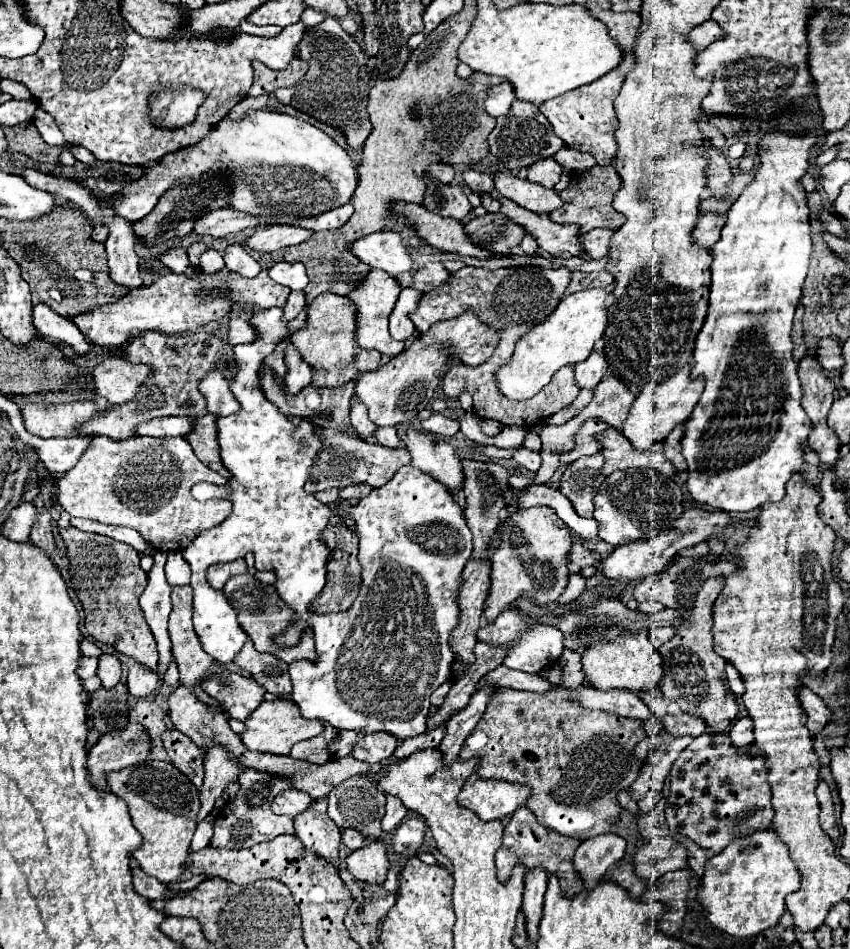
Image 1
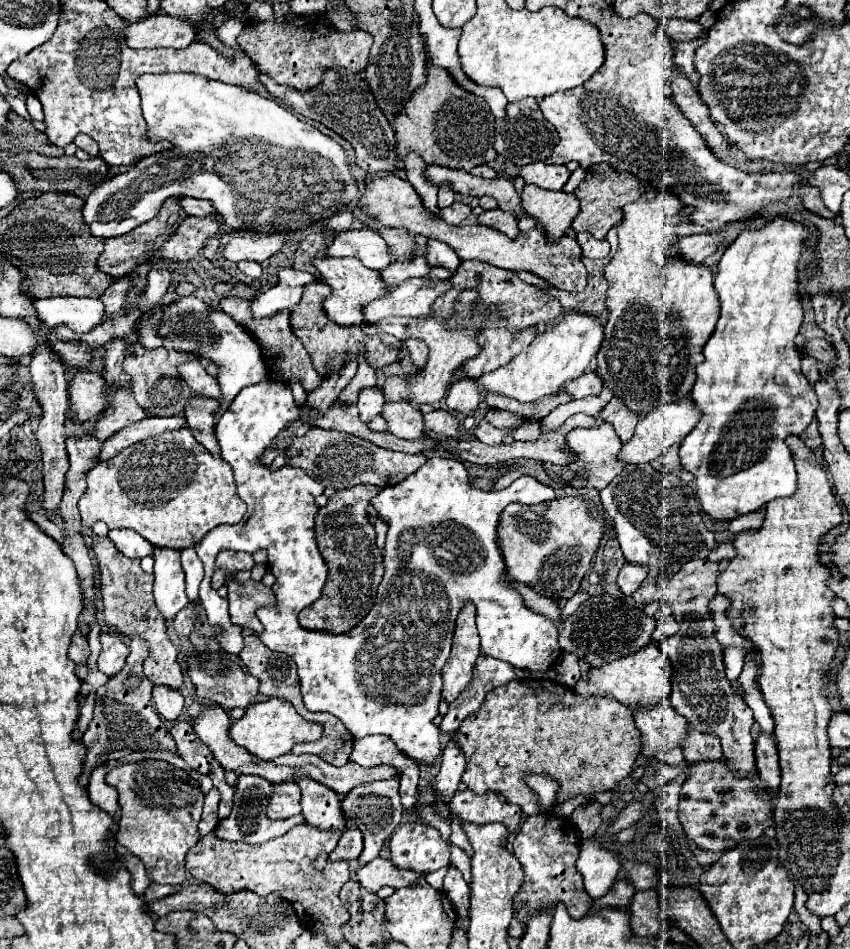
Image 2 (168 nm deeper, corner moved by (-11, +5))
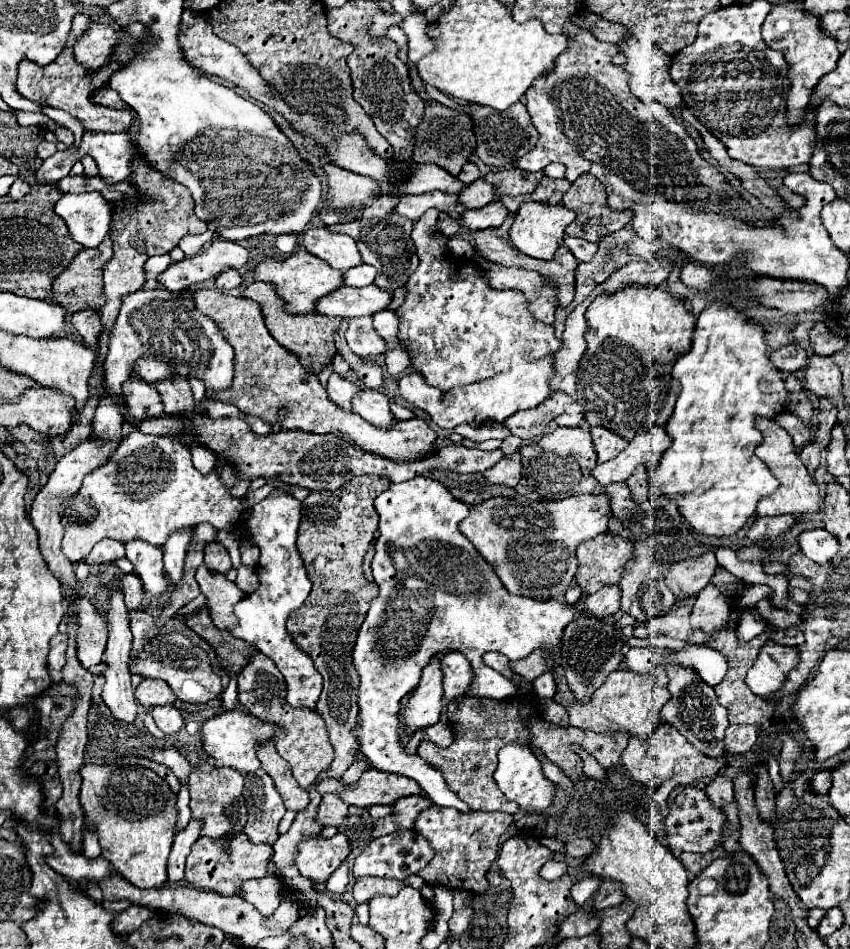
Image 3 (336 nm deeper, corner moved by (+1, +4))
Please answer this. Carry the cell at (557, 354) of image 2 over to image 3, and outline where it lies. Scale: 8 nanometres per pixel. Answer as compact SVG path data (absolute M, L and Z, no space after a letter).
M544 356L538 360L520 360L508 372L496 374L476 384L466 384L442 392L434 386L428 386L420 374L410 372L404 374L400 380L400 394L414 406L426 410L440 428L454 428L458 424L480 426L482 422L488 420L502 422L518 410L526 410L542 404L550 394L548 382L552 380L552 374L554 374L554 360L552 356Z

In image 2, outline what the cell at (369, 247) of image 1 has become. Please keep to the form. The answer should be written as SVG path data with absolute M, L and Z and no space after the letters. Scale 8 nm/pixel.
M372 229L336 233L326 247L328 257L356 257L368 269L384 269L392 263L386 241Z

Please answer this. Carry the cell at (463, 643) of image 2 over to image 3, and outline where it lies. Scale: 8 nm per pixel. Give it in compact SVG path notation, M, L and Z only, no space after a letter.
M436 654L436 658L428 662L428 666L422 670L422 680L418 688L408 700L408 706L404 710L404 722L408 732L432 726L440 718L442 698L444 698L444 690L442 690L444 674L440 670L440 660L442 654Z

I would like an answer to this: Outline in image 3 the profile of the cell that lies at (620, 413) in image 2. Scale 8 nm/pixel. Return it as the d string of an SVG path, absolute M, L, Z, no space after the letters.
M604 426L590 428L590 432L592 432L592 440L596 444L598 462L606 462L606 460L614 458L618 452L622 452L628 446L626 438L620 438L618 434L612 434L612 430L608 430Z

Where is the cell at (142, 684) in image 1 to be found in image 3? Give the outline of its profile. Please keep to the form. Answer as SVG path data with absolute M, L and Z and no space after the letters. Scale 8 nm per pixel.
M152 706L150 714L164 734L176 734L184 726L184 718L176 706Z

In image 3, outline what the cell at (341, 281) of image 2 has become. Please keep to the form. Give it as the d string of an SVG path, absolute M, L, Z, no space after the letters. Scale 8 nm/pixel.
M300 250L296 254L292 254L288 260L278 262L278 260L270 260L264 258L252 272L252 276L256 280L264 280L264 282L272 282L276 284L276 294L282 296L286 300L286 310L290 314L308 314L308 312L316 312L316 302L324 296L330 294L332 290L338 290L340 286L344 286L344 274L332 266L326 266L326 262L322 262L320 258L308 254L306 250Z

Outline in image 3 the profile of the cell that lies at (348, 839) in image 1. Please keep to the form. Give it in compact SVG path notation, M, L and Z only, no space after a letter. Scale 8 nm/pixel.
M338 832L336 836L324 838L310 838L300 842L296 856L296 866L302 876L310 878L314 884L326 882L330 874L346 860L350 854L348 836Z

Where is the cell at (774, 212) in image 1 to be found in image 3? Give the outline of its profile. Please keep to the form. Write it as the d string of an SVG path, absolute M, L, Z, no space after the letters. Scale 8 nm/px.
M728 298L708 302L698 316L692 350L676 360L672 376L682 384L674 414L666 422L666 432L674 438L674 442L662 454L658 470L650 476L650 484L662 488L664 494L678 502L682 516L696 532L706 536L730 536L738 532L756 512L760 498L778 490L774 474L754 454L756 446L764 440L756 428L756 418L774 420L786 412L784 406L788 404L788 390L784 386L782 372L770 362L764 324L754 318L746 318L744 312L730 304Z

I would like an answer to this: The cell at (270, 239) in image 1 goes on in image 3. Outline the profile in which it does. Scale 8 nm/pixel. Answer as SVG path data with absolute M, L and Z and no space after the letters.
M214 240L202 254L194 258L184 258L170 264L170 268L158 276L164 288L180 292L196 282L216 278L228 268L242 268L250 258L250 252L230 240Z

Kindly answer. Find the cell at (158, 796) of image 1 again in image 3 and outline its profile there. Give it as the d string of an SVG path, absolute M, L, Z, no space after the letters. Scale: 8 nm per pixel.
M86 764L80 770L82 774L82 790L80 790L80 804L88 822L92 822L98 830L98 840L102 846L102 856L110 860L114 870L126 878L130 884L138 888L160 888L166 876L166 860L170 854L170 846L176 836L176 822L178 822L178 808L176 808L176 794L170 790L168 782L154 774L150 768L144 766L94 766Z

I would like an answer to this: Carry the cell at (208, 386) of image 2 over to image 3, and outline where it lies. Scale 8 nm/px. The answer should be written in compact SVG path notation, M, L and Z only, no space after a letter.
M142 358L136 364L136 370L138 370L138 376L148 384L154 384L158 380L172 380L176 376L176 372L168 364L154 358Z

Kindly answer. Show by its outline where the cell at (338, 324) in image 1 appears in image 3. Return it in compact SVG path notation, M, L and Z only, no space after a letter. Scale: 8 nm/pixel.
M270 282L248 284L244 288L244 296L256 300L262 306L262 314L264 314L270 334L276 338L276 342L280 342L286 350L290 350L292 354L296 354L300 358L300 364L304 366L304 370L308 370L312 374L320 374L320 370L332 362L332 358L336 354L332 336L340 326L340 318L328 318L328 316L314 314L314 312L306 314L306 316L288 314L284 310L284 300L280 296L276 296L276 286L272 286Z

